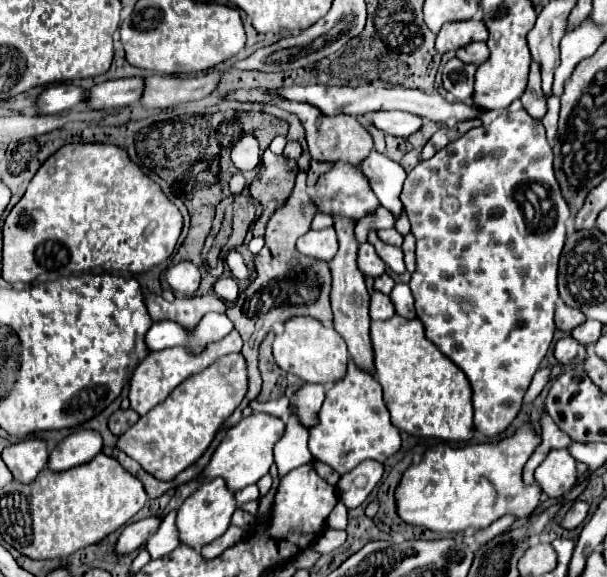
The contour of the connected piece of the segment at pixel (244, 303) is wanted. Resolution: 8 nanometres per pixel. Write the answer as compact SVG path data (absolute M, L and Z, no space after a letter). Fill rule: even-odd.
M301 172L297 178L297 184L293 188L293 194L285 202L283 208L279 208L271 220L267 222L265 232L265 245L261 252L253 258L257 276L251 280L251 284L239 292L239 298L235 304L227 306L227 316L235 324L237 332L243 338L243 350L241 354L247 360L247 372L249 372L249 390L245 396L245 402L237 408L233 416L241 416L241 410L247 406L249 400L253 400L261 390L261 376L257 370L257 350L263 342L265 330L273 322L289 320L293 316L311 316L321 320L323 324L333 322L331 312L331 268L323 260L311 260L311 256L303 256L297 250L297 240L311 228L311 220L315 216L315 210L311 208L311 196L307 194L307 182L305 174ZM287 312L287 318L281 318L281 314Z

